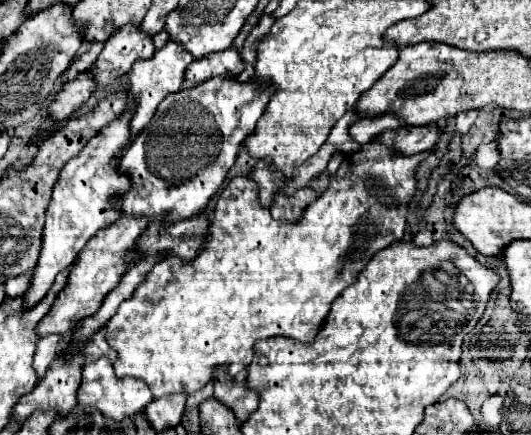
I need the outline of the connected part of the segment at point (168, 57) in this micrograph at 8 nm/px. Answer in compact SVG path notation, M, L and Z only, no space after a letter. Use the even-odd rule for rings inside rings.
M166 42L160 50L154 52L152 58L148 60L138 60L132 66L132 72L128 74L128 94L130 98L136 102L136 114L130 122L130 130L132 130L132 138L136 136L136 132L140 132L140 128L144 128L144 124L148 124L148 120L154 116L158 104L174 92L182 90L184 84L184 74L188 64L194 60L194 56L190 52L184 50L184 46L174 44L174 42Z

